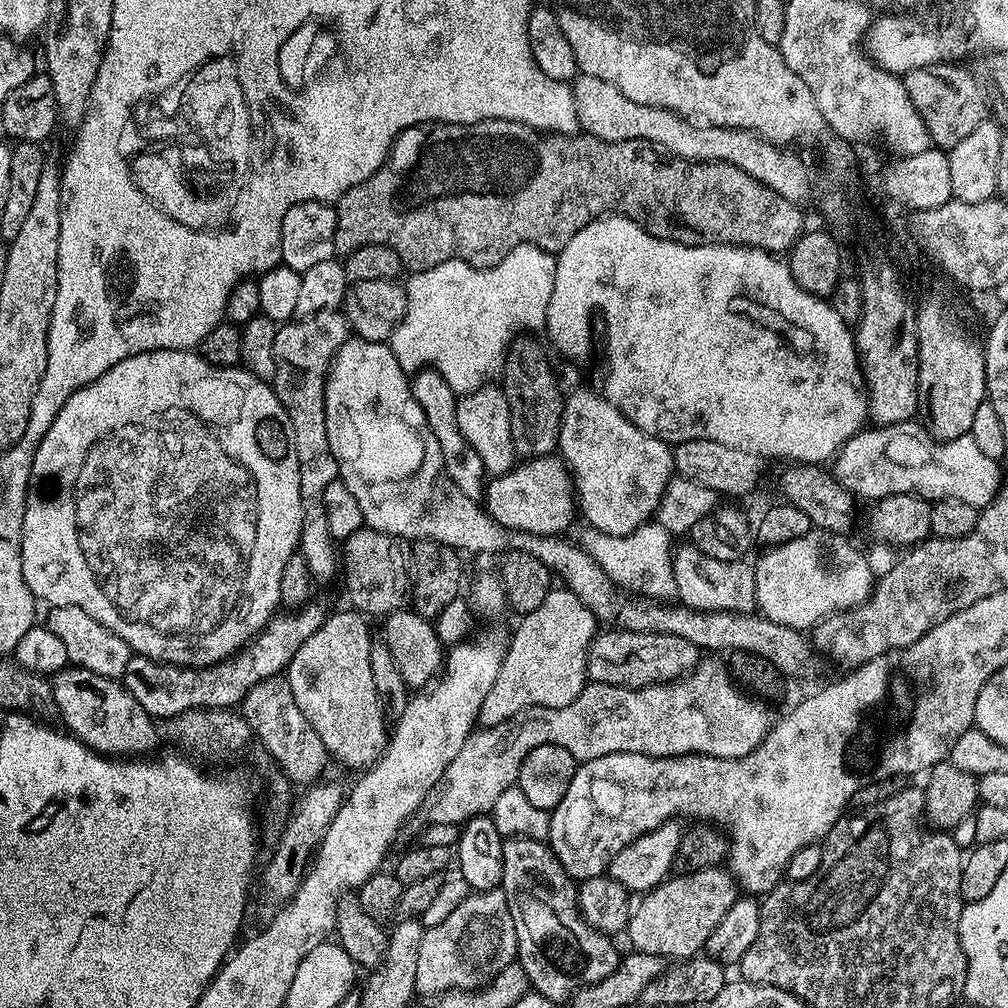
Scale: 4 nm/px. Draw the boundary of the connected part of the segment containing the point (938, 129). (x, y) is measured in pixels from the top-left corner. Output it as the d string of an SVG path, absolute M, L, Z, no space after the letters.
M956 62L931 64L918 70L903 73L906 94L910 94L910 102L922 114L922 122L926 122L926 130L930 130L933 145L941 150L950 150L966 138L989 115L988 100L980 89L980 84Z

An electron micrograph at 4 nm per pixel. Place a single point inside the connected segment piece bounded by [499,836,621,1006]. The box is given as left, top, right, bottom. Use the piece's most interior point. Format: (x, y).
(560, 952)

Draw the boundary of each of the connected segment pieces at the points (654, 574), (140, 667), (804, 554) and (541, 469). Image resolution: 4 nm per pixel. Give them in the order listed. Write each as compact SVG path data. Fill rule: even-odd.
M655 522L641 524L638 530L625 536L611 536L595 530L588 530L585 533L584 540L582 539L584 551L593 556L617 588L628 594L661 602L671 601L676 596L676 583L672 569L674 536L661 524Z
M308 602L301 608L281 611L233 656L205 668L187 668L181 664L167 664L161 660L152 660L149 656L134 654L130 662L126 662L123 686L130 690L146 714L160 722L167 722L183 712L193 712L195 708L235 709L258 682L281 675L294 658L298 646L302 646L302 642L306 642L306 638L310 638L310 634L314 634L314 630L324 624L326 611L322 605L314 603Z
M813 530L794 542L761 551L760 561L754 564L759 615L782 626L811 630L827 616L863 604L872 593L874 575L867 558L848 538L839 532Z
M556 454L533 456L517 463L516 467L511 468L509 472L491 477L487 481L482 504L496 524L504 528L513 528L516 532L529 532L539 536L559 536L567 533L566 530L571 526L572 519L577 519L578 516L576 489L572 487L572 474L568 471L568 465Z

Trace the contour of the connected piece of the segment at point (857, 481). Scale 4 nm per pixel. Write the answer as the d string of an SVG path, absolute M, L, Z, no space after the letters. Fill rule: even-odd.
M915 419L868 426L856 432L836 453L835 464L836 481L853 497L860 499L861 496L867 502L894 494L910 494L929 502L959 498L982 510L1002 487L1001 461L982 454L970 434L953 440L935 440L927 427Z

